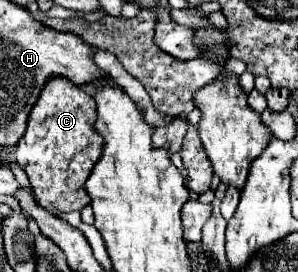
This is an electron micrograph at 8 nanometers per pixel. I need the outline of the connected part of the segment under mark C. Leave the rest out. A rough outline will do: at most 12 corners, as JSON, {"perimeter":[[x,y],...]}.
{"perimeter":[[49,78],[17,144],[49,212],[89,204],[95,100]]}

